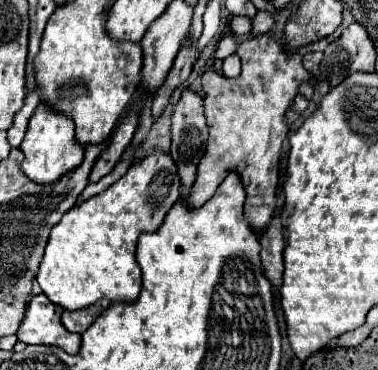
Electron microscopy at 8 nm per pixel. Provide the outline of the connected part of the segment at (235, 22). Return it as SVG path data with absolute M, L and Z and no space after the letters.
M233 17L231 29L237 35L247 35L247 33L251 33L251 19L249 17Z

